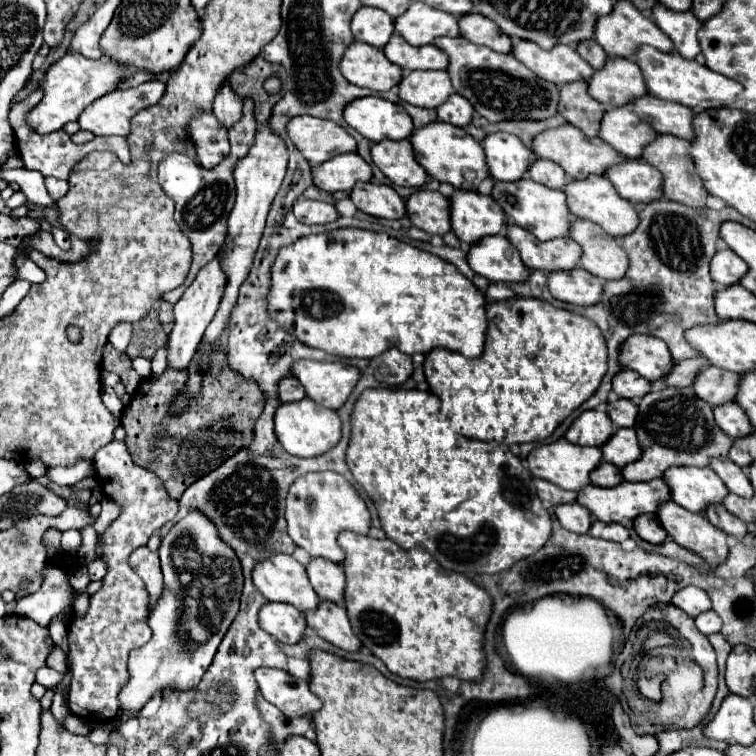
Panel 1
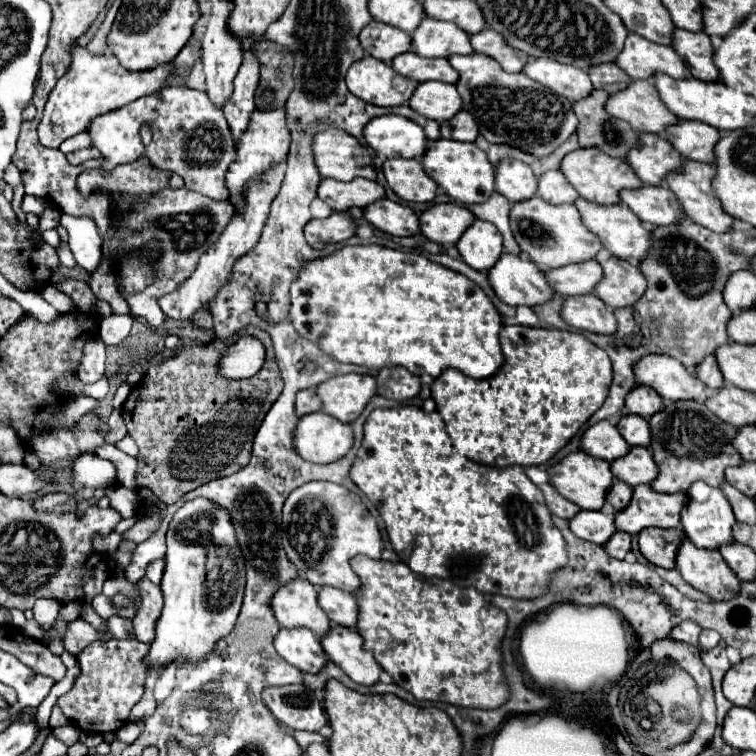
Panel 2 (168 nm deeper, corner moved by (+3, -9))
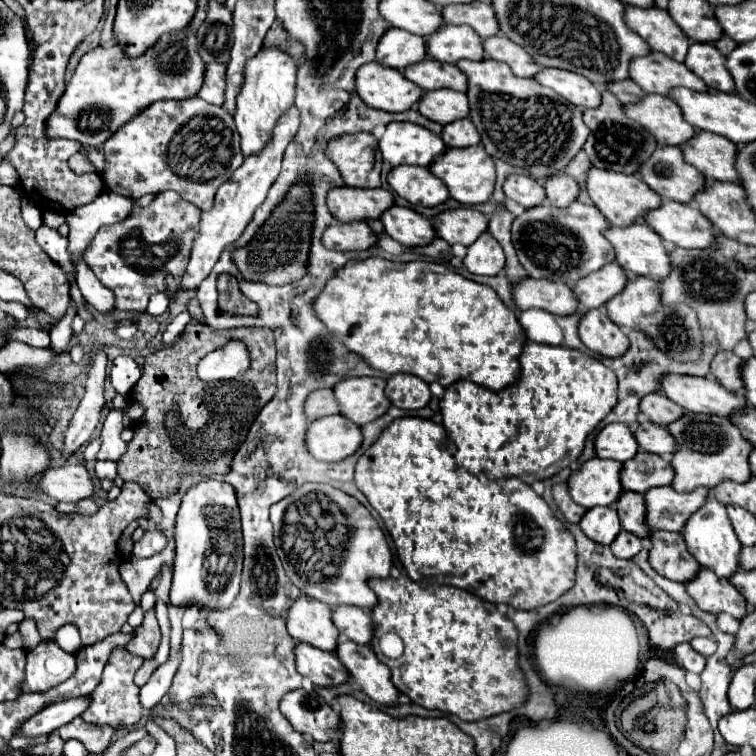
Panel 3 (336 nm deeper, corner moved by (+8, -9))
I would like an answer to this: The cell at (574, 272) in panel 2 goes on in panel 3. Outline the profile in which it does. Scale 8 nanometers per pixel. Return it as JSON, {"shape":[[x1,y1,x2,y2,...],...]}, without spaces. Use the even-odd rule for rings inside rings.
{"shape":[[616,262,604,266,604,270,596,274,588,274,588,278,582,278,574,288,576,294,580,294,580,310,588,312,604,306,610,298,624,290,626,282,628,274]]}

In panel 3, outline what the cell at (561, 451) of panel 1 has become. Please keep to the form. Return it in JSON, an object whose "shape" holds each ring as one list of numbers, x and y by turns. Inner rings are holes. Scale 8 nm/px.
{"shape":[[600,458,588,460,578,470,574,470,568,480,572,500,584,508,616,504,622,494,620,472,620,462]]}

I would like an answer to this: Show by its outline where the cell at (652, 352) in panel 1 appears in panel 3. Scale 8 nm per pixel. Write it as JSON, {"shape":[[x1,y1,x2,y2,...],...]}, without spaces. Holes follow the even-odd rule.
{"shape":[[664,376,660,380,662,392,680,404,684,410,694,414,732,416,746,408,744,394,732,394,724,386,694,376]]}

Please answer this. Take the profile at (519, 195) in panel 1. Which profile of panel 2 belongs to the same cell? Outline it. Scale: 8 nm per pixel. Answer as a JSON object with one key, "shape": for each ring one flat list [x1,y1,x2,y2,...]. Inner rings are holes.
{"shape":[[535,196,523,202,515,202,511,206,509,218,519,248,527,252,541,270,565,266,569,262,591,260,601,248,601,242,597,242,595,234,585,230,585,226,581,224,575,204,549,204,543,198]]}

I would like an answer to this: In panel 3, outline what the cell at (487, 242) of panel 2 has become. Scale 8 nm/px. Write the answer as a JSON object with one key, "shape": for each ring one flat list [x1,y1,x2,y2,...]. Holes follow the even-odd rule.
{"shape":[[486,232,472,246,468,246,468,254,464,258,464,266,468,272,478,276,496,276,506,264,502,246]]}

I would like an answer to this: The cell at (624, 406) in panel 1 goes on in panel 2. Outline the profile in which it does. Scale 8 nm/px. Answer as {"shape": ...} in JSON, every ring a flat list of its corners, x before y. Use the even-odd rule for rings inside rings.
{"shape":[[627,414,617,422,617,430,621,432,621,436,631,444,631,446,647,446,651,442,651,434,649,434,649,424,645,418,641,416,633,416]]}

